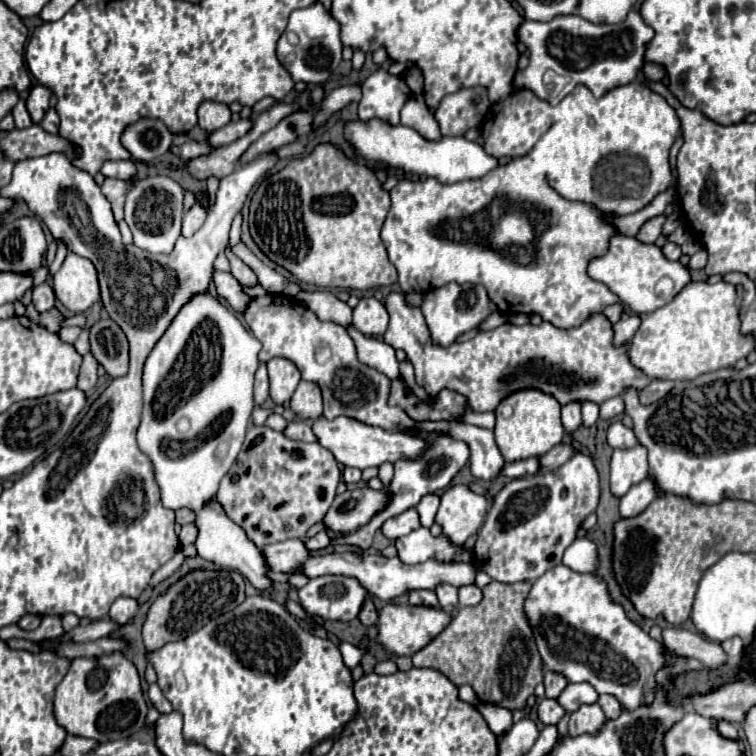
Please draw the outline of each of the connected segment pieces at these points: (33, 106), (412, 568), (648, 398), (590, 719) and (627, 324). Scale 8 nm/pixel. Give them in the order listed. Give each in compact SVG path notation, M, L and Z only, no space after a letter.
M33 87L29 97L27 97L27 107L29 107L29 113L31 113L31 119L33 123L41 123L43 115L47 113L49 109L49 97L51 97L51 91L45 91L45 87Z
M315 553L311 555L303 565L301 573L311 577L319 575L345 575L345 577L355 577L371 595L391 601L403 593L415 591L415 589L435 589L439 583L447 583L453 587L463 587L463 585L473 585L475 583L475 573L477 569L471 563L437 563L433 559L425 563L415 563L407 565L401 563L397 557L387 559L383 555L361 555L361 553Z
M653 379L653 383L651 383L651 385L649 385L645 391L641 391L639 401L641 401L643 405L651 405L651 403L659 401L661 397L665 397L665 395L667 395L671 389L673 389L673 381Z
M585 705L579 711L571 713L571 719L569 719L569 735L571 737L583 735L583 733L597 735L603 729L605 721L607 719L605 719L605 715L603 715L603 711L601 711L599 705Z
M629 315L629 317L623 317L617 325L613 325L615 343L623 343L625 339L631 339L635 335L635 331L639 329L639 323L641 323L639 315Z

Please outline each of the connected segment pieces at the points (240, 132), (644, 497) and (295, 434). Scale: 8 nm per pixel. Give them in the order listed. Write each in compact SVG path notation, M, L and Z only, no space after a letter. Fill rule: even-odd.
M239 119L239 121L231 121L231 123L227 123L225 127L221 127L221 129L213 131L213 133L211 133L211 137L209 137L209 143L211 143L213 147L229 145L229 143L233 143L233 141L241 139L243 135L247 135L247 133L251 131L251 127L253 127L253 119Z
M645 479L645 483L639 483L637 487L631 487L625 497L621 497L619 503L619 515L623 519L637 517L647 509L647 505L657 497L657 489L653 487L651 479Z
M293 421L289 423L289 427L285 429L285 435L289 439L295 439L295 441L317 441L317 435L313 433L313 429L307 425L307 423L301 423L301 421Z

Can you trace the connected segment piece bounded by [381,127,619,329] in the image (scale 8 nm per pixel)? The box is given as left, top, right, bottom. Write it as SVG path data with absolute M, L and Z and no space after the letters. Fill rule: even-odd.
M555 127L549 133L543 135L543 139L533 147L533 151L529 155L517 157L507 165L499 165L497 169L489 171L489 175L485 175L481 179L457 181L453 185L441 185L435 179L425 179L425 183L403 179L389 191L391 193L391 209L389 209L389 215L383 223L381 239L387 243L389 259L395 265L397 275L399 275L397 283L405 293L425 293L425 291L431 291L431 289L439 289L439 287L443 287L451 281L455 281L459 285L477 283L477 285L483 285L487 289L489 299L497 305L499 313L503 313L505 317L511 317L511 315L517 315L517 313L541 315L545 321L553 323L555 327L563 327L563 329L565 327L575 327L577 323L583 323L593 311L603 311L607 305L613 305L613 303L619 301L617 295L613 295L603 283L597 283L597 281L589 279L589 275L585 275L585 259L589 259L589 255L601 255L601 251L605 251L605 239L609 239L609 235L615 235L617 231L601 219L601 211L597 211L595 207L589 207L587 203L569 203L567 199L561 199L561 195L557 195L547 185L545 167L547 167L547 161L551 157L551 151L553 151L553 143L551 143L549 135L557 135Z

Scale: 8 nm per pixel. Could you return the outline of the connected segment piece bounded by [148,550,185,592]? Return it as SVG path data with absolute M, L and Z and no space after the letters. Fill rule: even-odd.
M179 550L165 565L161 566L151 577L148 589L153 589L157 587L159 582L165 580L171 576L183 563L185 556L182 551Z

